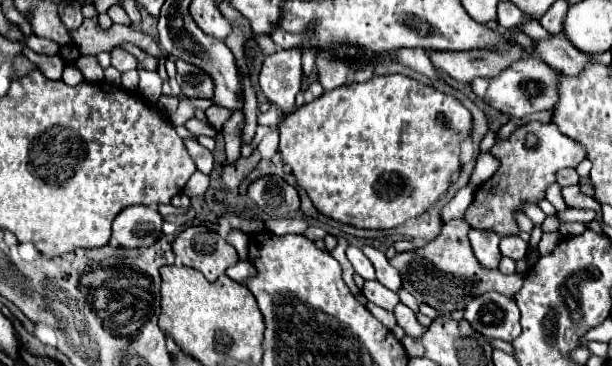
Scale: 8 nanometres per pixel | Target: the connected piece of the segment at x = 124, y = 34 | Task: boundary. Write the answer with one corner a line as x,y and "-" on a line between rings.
84,19
82,27
72,33
72,39
76,41
82,55
98,55
102,51
112,51
122,43
134,43
158,61
164,57
160,45
150,35
134,31
126,25
112,25
108,31
102,31
96,25
96,19

